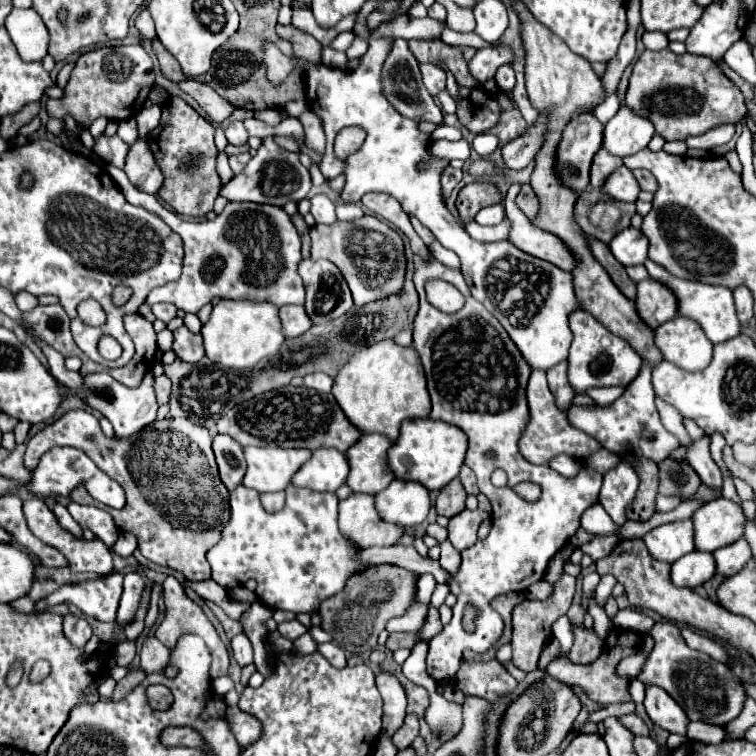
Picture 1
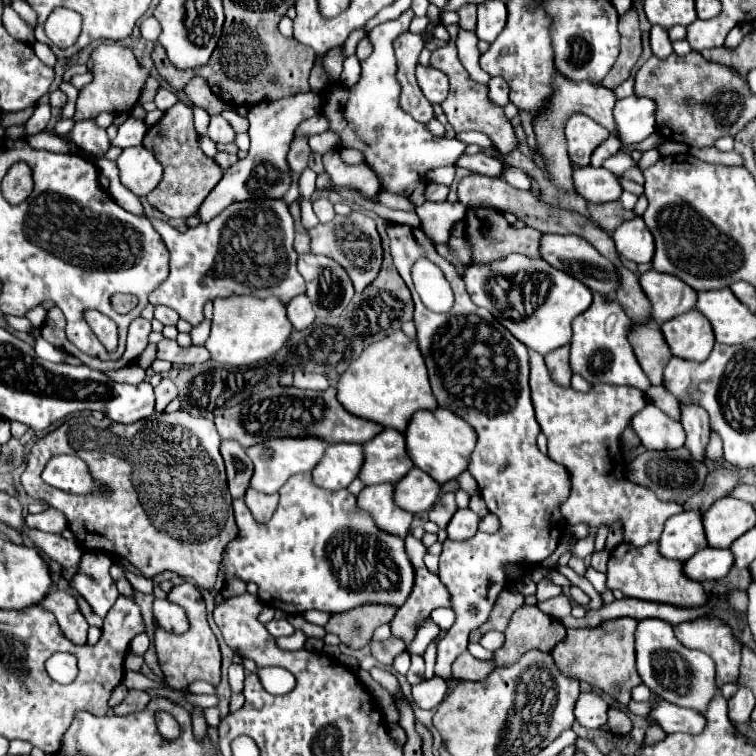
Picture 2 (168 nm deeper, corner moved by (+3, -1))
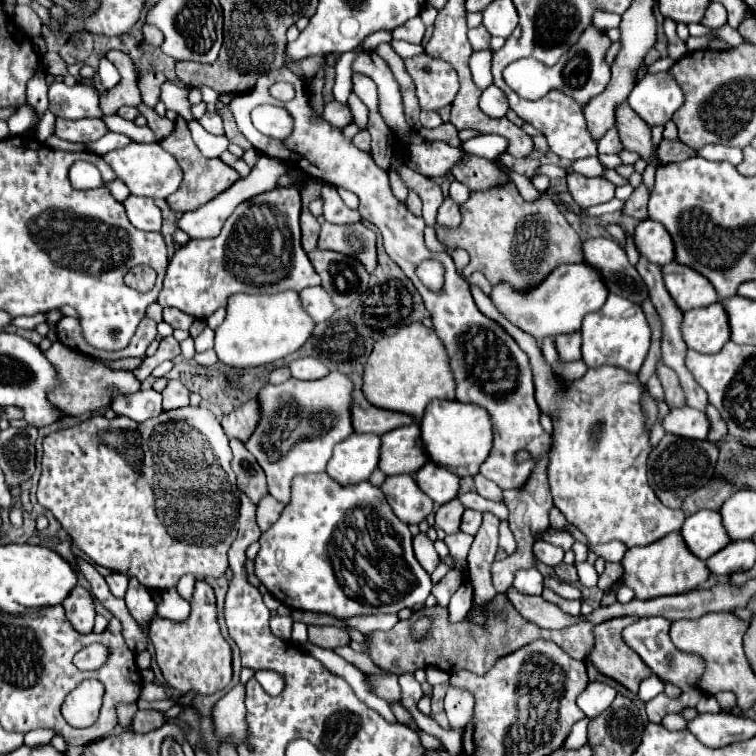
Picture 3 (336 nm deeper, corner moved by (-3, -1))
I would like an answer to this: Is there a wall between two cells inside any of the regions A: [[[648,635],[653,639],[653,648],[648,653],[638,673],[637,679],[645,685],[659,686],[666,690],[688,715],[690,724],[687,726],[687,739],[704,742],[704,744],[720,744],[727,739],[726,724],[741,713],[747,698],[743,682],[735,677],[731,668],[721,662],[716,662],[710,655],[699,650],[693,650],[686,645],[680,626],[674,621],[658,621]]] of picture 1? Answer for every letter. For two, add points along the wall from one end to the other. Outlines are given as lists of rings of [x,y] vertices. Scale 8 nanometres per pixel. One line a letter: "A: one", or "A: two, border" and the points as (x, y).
A: two, border (691, 721), (702, 720), (710, 724), (724, 726)

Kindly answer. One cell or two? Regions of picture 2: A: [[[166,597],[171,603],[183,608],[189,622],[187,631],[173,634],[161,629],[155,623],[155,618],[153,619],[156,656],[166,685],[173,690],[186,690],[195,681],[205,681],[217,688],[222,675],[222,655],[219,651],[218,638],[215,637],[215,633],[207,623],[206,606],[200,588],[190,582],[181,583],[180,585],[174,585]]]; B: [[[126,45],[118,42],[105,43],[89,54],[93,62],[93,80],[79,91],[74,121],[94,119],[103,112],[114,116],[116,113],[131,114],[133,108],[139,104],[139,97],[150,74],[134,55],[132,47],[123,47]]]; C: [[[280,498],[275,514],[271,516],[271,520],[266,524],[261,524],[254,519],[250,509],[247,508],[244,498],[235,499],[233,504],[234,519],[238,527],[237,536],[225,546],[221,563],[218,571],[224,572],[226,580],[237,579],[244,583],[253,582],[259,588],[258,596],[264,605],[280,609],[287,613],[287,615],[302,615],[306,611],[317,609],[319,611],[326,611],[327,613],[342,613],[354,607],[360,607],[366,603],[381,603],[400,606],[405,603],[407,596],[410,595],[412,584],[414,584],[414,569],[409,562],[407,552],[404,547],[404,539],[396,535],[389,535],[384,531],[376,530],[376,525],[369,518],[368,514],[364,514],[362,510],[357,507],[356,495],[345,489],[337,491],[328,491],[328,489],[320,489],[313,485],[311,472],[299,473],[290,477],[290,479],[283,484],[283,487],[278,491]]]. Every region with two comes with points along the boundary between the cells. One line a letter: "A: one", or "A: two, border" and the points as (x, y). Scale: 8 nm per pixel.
A: one
B: one
C: one

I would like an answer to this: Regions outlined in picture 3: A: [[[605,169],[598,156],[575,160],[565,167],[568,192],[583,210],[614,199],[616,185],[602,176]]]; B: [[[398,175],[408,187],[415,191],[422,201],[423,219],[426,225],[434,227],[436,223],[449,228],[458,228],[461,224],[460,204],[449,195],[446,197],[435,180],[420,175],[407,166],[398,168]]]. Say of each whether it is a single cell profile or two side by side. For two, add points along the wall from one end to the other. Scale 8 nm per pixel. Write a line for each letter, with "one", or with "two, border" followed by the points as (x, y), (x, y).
A: two, border (567, 174), (577, 173), (584, 176), (601, 176)
B: two, border (445, 197), (436, 210), (436, 222)

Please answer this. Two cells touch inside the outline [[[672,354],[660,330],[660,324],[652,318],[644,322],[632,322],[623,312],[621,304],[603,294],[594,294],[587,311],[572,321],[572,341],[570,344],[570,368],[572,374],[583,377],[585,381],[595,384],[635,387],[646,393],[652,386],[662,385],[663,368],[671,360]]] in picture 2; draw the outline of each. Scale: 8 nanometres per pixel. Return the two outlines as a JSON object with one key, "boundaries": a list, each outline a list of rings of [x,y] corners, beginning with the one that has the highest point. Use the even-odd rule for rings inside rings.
{"boundaries":[[[[594,294],[587,311],[572,321],[572,341],[570,344],[570,368],[572,374],[583,377],[595,384],[635,387],[646,393],[652,387],[651,381],[641,369],[633,348],[627,340],[627,331],[632,319],[623,312],[621,304],[603,294]]],[[[652,318],[640,323],[632,322],[627,331],[627,340],[652,386],[662,385],[663,368],[671,360],[672,354],[660,330],[660,324]]]]}

